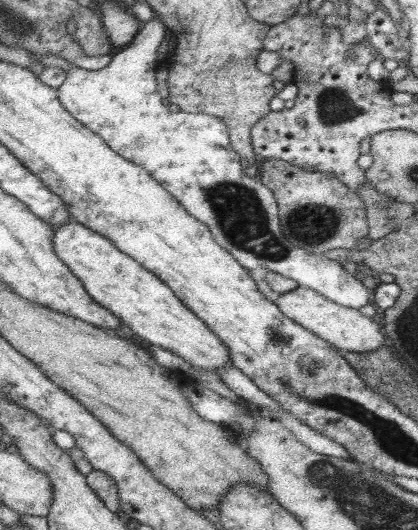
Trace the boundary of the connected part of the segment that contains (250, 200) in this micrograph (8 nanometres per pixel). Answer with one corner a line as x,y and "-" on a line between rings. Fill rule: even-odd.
152,17
148,22
141,23
137,35
125,49
113,53
103,69
86,71
69,64
69,71
63,84
56,90
61,107
73,119
83,124
83,127
98,135
119,157
148,171
156,183
181,204
191,217
207,226
215,243
228,251
241,267
246,270
263,267
349,309
357,310
362,305
370,303
370,293
353,274
348,274
341,265
321,257
320,254
309,254
295,247
283,237
273,194
260,181
257,182
243,173
240,157
232,150
227,127
221,119
206,114
184,112
173,114
168,111
166,105
163,105
155,83
157,69
155,53
163,39
163,33
163,23

